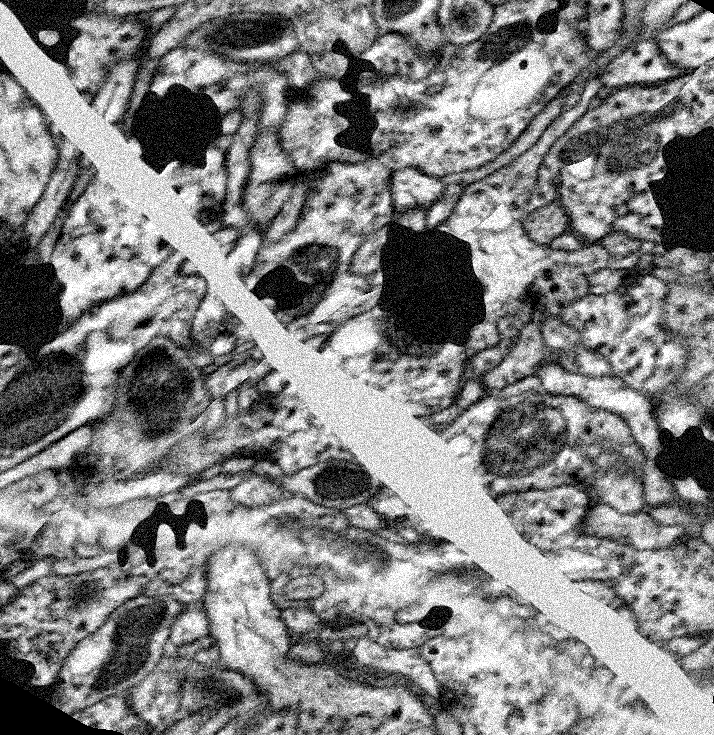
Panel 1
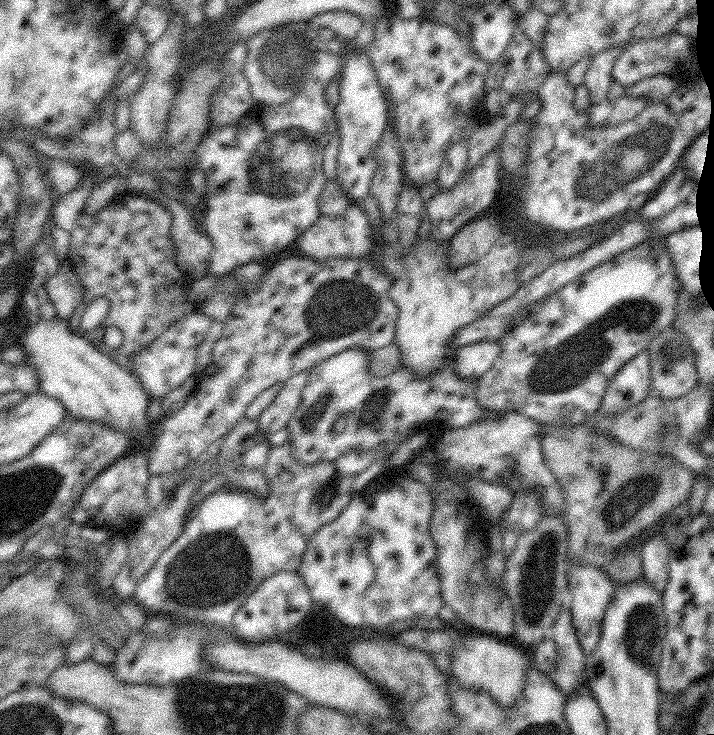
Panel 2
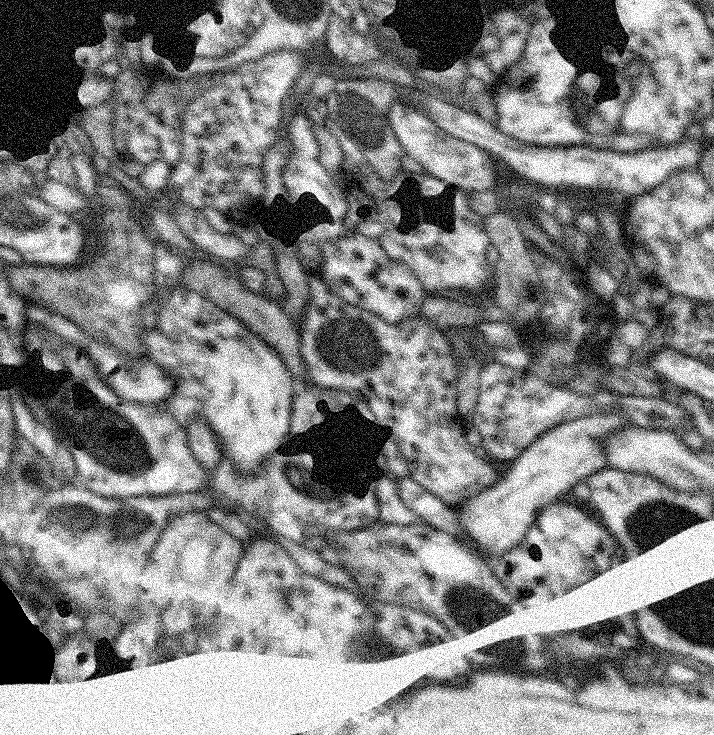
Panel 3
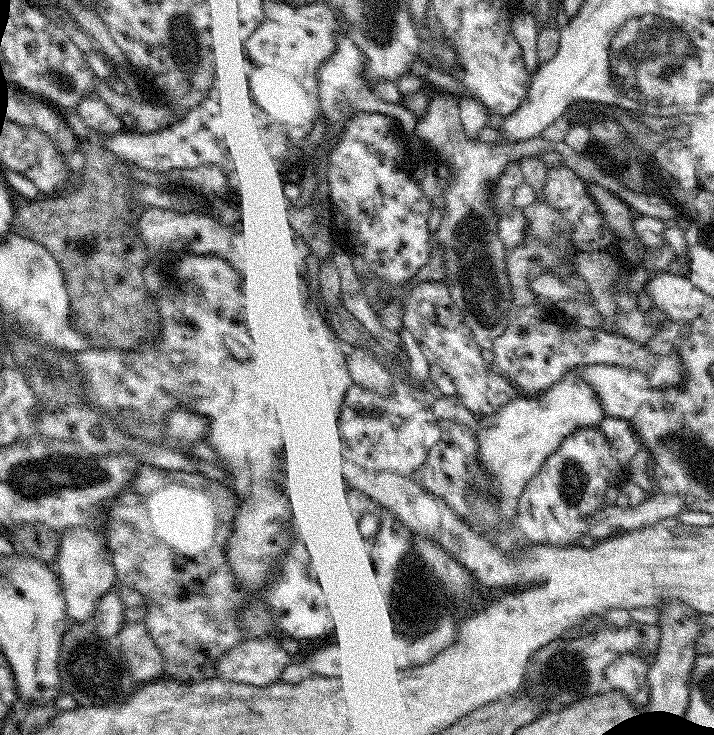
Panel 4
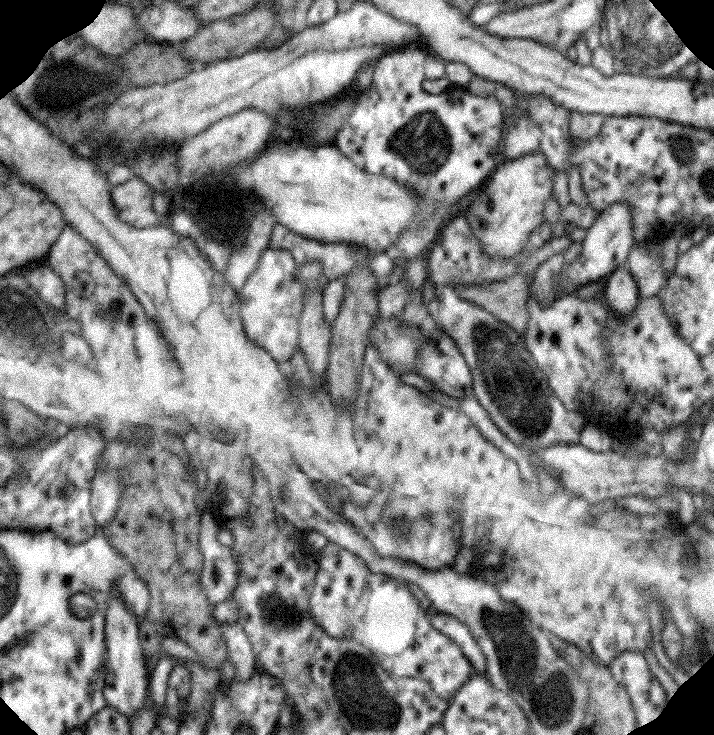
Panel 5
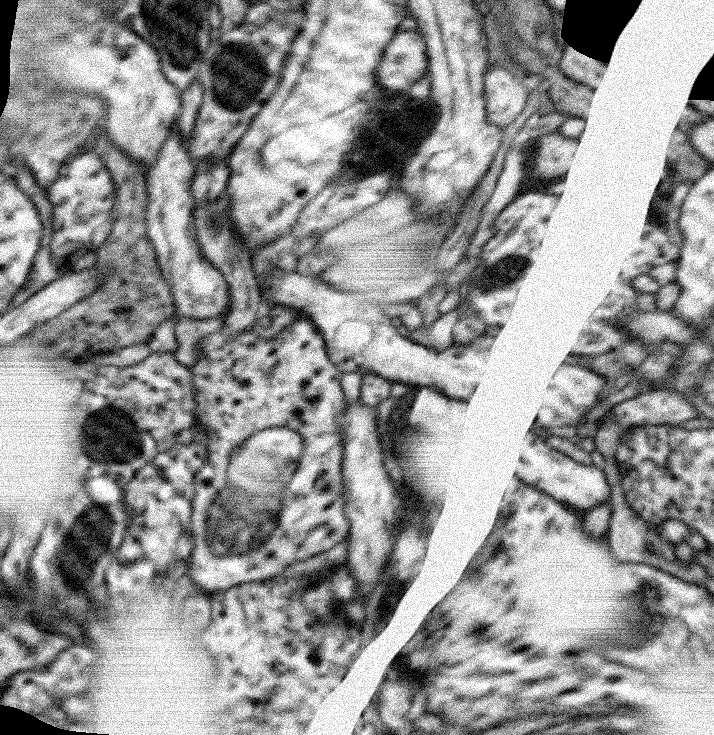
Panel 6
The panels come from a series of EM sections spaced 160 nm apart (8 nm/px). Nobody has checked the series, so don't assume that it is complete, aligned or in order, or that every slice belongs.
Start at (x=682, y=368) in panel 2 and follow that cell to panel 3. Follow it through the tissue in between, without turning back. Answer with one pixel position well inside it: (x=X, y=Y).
(x=31, y=476)

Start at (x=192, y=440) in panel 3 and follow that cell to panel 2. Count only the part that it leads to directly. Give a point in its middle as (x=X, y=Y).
(x=474, y=358)

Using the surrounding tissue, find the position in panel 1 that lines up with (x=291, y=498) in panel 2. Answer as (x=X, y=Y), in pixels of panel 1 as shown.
(x=162, y=318)

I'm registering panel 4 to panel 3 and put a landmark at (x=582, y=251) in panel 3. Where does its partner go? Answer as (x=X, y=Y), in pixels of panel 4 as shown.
(x=617, y=190)

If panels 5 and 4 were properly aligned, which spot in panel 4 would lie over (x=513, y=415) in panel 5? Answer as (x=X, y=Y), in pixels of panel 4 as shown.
(x=455, y=239)

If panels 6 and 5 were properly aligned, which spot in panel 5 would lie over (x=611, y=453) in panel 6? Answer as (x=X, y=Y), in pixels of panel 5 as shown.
(x=592, y=205)

